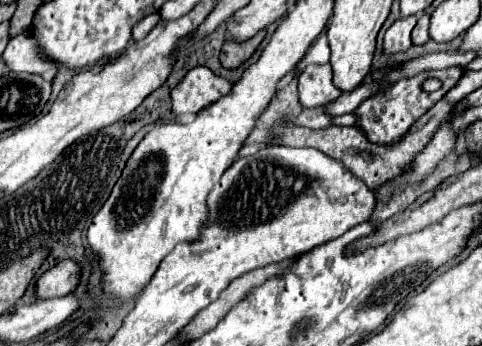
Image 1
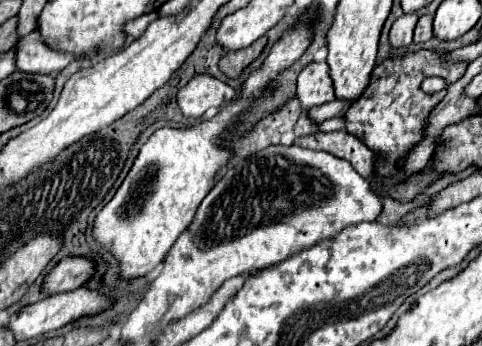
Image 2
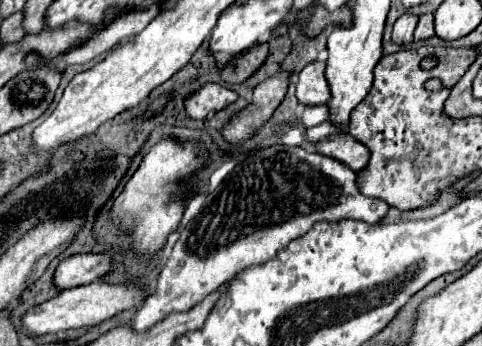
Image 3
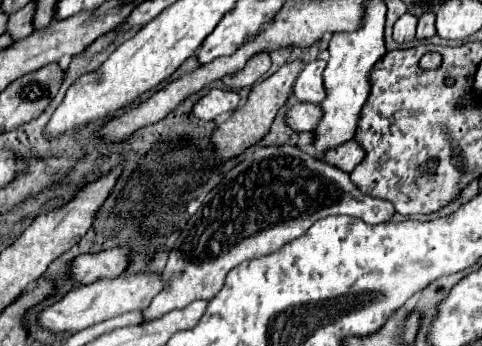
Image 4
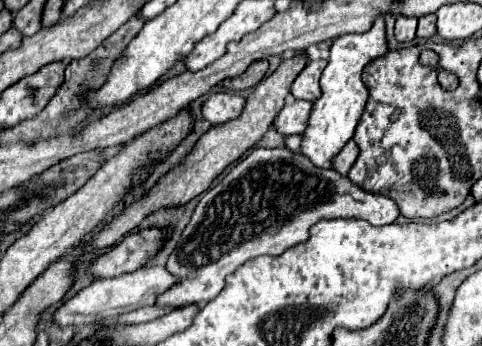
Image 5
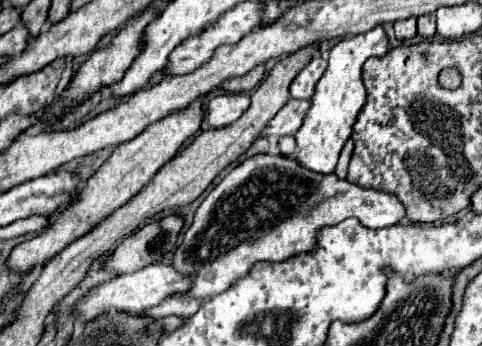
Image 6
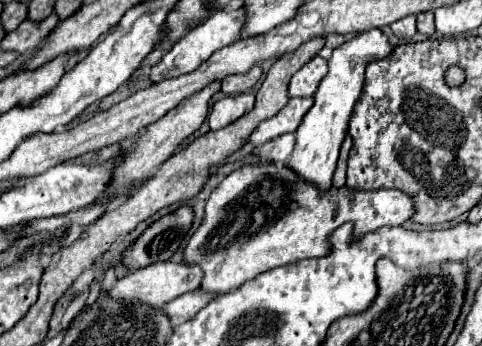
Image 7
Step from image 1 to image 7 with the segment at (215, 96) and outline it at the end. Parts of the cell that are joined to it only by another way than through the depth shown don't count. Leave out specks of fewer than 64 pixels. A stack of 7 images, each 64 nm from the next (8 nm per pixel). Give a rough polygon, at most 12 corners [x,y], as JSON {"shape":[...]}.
{"shape":[[254,92],[224,96],[212,106],[210,130],[232,124],[250,112]]}

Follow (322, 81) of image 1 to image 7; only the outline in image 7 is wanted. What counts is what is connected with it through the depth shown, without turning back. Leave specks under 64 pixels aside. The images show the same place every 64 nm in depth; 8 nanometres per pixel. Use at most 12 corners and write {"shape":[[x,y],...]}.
{"shape":[[314,56],[290,78],[290,96],[314,96],[328,62]]}

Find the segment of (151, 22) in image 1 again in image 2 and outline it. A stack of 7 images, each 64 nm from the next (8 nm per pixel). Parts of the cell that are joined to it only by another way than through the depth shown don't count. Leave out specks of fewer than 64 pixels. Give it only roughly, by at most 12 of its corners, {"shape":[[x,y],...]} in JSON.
{"shape":[[157,11],[142,14],[124,24],[124,34],[138,38],[144,34]]}

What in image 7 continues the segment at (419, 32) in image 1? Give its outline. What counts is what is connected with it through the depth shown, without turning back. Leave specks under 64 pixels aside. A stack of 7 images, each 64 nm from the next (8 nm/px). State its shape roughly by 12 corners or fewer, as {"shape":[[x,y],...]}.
{"shape":[[434,12],[418,14],[418,32],[432,36]]}

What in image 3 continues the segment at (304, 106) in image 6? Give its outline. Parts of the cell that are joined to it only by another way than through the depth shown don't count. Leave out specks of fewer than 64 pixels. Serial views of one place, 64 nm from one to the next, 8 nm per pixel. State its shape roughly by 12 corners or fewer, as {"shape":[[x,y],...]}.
{"shape":[[306,106],[300,114],[304,128],[328,120],[328,106]]}

